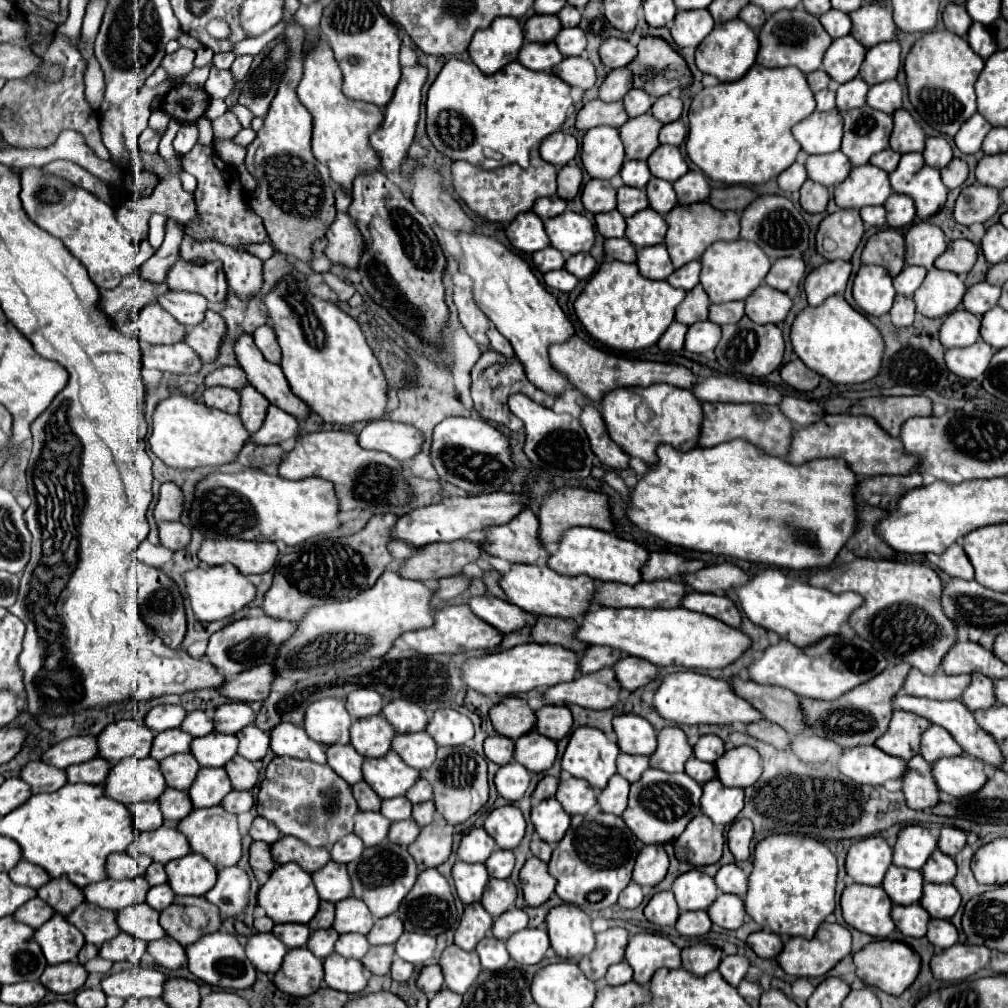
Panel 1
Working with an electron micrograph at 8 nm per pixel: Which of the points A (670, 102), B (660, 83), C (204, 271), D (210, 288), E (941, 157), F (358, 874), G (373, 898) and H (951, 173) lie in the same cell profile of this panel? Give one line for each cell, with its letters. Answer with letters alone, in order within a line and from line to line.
A
B
C D
E
F G
H

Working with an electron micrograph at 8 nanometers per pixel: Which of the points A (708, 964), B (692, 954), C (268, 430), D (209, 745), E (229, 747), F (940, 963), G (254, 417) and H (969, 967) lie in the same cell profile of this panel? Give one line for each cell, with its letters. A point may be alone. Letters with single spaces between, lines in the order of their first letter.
A B
C
D E
F H
G

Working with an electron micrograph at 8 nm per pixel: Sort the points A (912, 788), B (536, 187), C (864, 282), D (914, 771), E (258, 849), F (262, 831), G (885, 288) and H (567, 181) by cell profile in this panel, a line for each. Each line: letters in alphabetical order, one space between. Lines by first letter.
A D
B
C G
E
F
H

